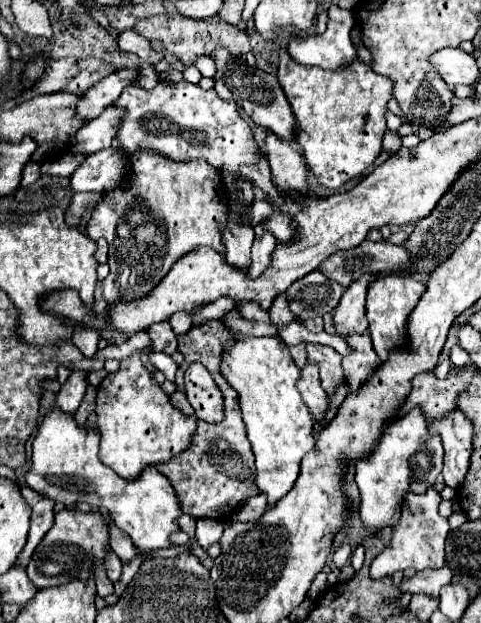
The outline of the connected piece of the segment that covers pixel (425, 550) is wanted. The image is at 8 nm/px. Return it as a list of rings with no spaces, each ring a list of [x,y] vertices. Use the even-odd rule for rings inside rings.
[[[429,487],[423,495],[407,493],[403,501],[403,511],[401,511],[401,521],[393,527],[393,541],[391,547],[383,549],[373,563],[371,563],[371,579],[383,579],[391,577],[397,571],[405,569],[439,569],[445,565],[445,537],[449,533],[449,523],[439,515],[439,501],[441,495]]]

